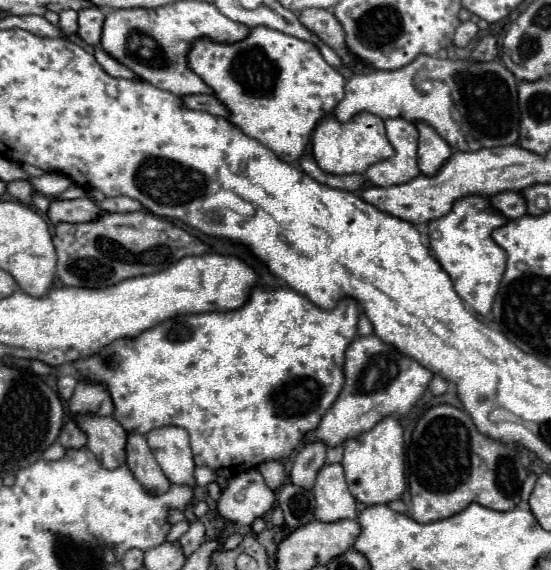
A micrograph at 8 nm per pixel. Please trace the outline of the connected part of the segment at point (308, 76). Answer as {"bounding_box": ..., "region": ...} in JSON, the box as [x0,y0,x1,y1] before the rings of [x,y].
{"bounding_box":[188,26,344,164],"region":[[[266,26],[252,28],[240,42],[214,42],[206,36],[196,38],[188,50],[188,68],[214,90],[214,96],[228,110],[228,120],[240,128],[242,134],[258,140],[288,164],[296,164],[300,160],[316,124],[324,116],[332,114],[336,104],[344,98],[344,76],[320,56],[314,44]]]}

